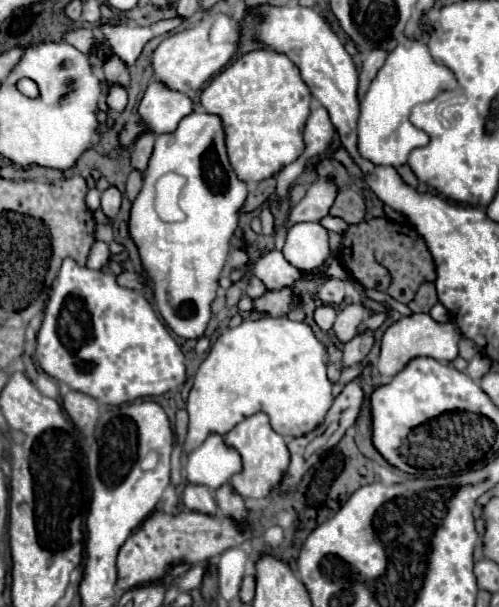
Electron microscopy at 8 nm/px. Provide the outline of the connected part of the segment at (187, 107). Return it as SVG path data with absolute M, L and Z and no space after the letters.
M152 80L138 106L136 122L128 122L124 126L120 142L130 146L142 130L152 130L156 134L174 132L178 122L192 112L192 106L192 98L184 92L176 92L164 82Z

